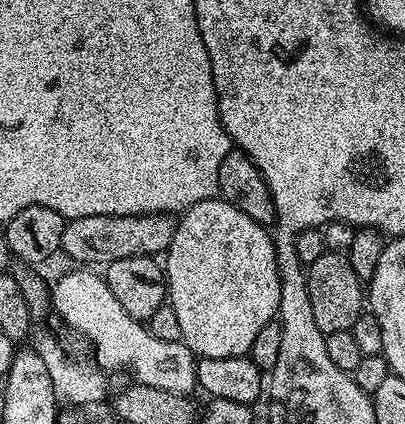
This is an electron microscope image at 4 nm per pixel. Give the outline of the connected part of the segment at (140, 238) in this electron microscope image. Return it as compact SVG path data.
M152 212L138 216L95 214L91 218L75 218L65 225L61 252L77 260L73 262L81 266L104 266L119 258L156 257L164 253L171 238L175 238L177 222L178 217L172 212Z

